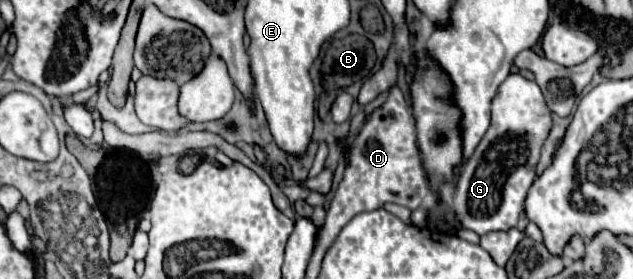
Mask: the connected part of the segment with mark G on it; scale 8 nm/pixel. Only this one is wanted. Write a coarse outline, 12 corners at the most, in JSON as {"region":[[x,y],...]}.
{"region":[[513,73],[455,181],[461,227],[517,225],[553,113]]}

